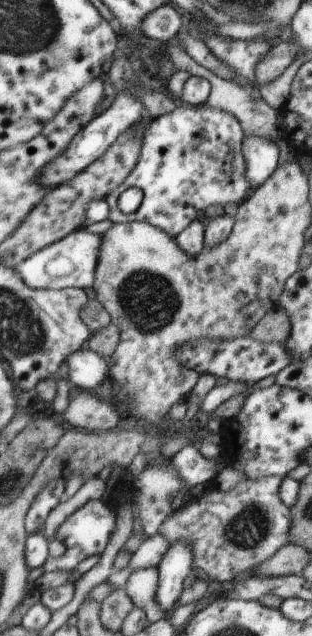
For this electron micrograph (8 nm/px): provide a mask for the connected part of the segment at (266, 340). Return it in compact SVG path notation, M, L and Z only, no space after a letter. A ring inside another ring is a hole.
M274 306L253 326L249 335L264 344L281 344L287 339L289 324L284 309Z

